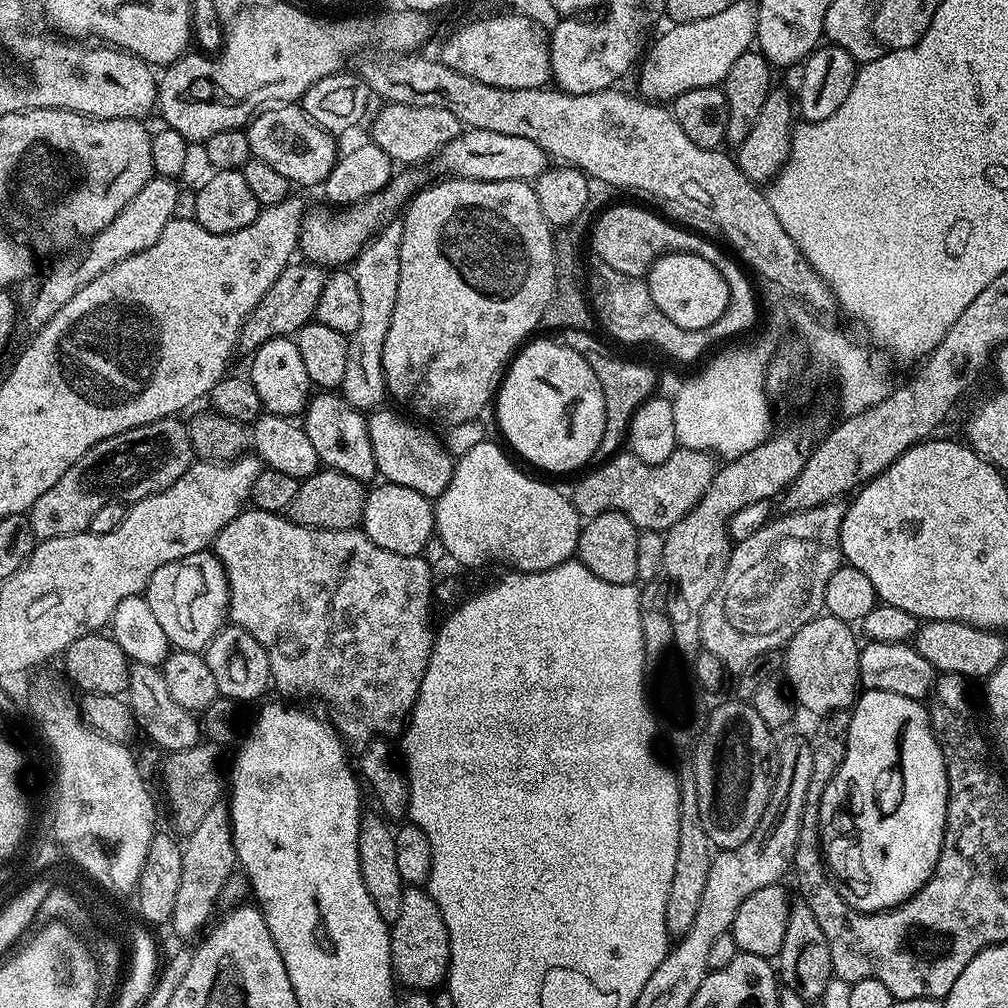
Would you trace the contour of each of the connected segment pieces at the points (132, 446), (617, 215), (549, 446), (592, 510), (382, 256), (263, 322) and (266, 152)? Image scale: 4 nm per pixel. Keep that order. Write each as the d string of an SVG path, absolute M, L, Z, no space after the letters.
M180 418L150 422L106 438L90 446L90 450L86 450L86 454L82 454L82 458L78 458L78 462L74 462L74 466L70 466L70 470L66 470L66 474L62 474L62 478L58 478L58 482L54 482L54 486L50 486L50 490L46 490L46 494L42 494L42 498L38 498L38 502L34 502L28 509L26 515L32 533L37 541L42 541L87 532L90 518L94 518L94 514L98 514L102 506L113 502L135 502L166 490L166 486L178 482L178 478L186 474L193 462L194 453L188 426L183 419L180 421Z
M616 204L613 208L606 209L592 228L592 248L596 251L595 259L599 263L614 266L614 270L622 270L622 274L638 277L643 277L660 256L671 252L698 254L698 258L706 258L706 262L710 262L710 266L722 274L728 288L733 285L732 266L736 260L727 251L724 253L706 237L699 236L696 232L688 233L686 229L679 228L636 204Z
M555 339L535 340L517 351L494 400L500 428L508 439L507 447L517 457L520 455L521 461L529 460L548 472L583 469L583 464L595 457L606 426L598 374L586 362L583 351L568 348Z
M680 446L661 464L647 464L631 451L621 450L596 467L600 468L585 471L576 489L570 492L571 502L581 518L590 521L607 512L623 512L637 530L664 534L706 494L718 464L711 452Z
M399 219L388 223L365 244L357 254L350 271L358 282L358 295L362 298L362 311L358 330L348 337L346 378L342 378L339 391L352 408L379 409L386 400L384 371L382 370L382 346L386 346L386 330L390 330L390 318L394 318L394 302L398 298L398 278L402 274L402 230Z
M293 262L278 274L278 282L266 290L262 302L249 316L244 329L240 331L239 351L245 354L257 352L267 340L279 336L295 337L302 325L315 317L318 300L322 298L322 290L326 279L325 269L311 262Z
M288 102L283 106L268 106L257 111L256 115L246 125L250 150L255 159L266 162L266 166L274 166L282 178L286 178L289 185L301 184L304 188L312 188L323 185L324 179L330 174L330 170L338 159L336 152L337 137L333 133L322 130L310 117L304 113L303 108L295 103Z

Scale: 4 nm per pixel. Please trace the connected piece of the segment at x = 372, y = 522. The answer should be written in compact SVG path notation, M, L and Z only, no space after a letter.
M380 482L375 485L376 489L369 491L364 498L364 509L360 524L363 532L376 546L382 550L390 550L393 554L419 556L424 552L423 548L428 543L433 543L436 531L436 510L431 499L423 496L422 493L410 489L408 486L400 486L387 482Z

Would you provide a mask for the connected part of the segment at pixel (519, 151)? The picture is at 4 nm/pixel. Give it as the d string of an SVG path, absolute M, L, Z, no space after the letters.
M469 128L461 131L454 142L450 142L438 153L441 173L462 180L526 180L535 181L549 167L550 157L538 146L538 142L530 142L530 138L514 138L514 134L494 134L494 130L478 130Z

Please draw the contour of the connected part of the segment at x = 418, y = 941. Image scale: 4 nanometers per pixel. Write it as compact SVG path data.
M420 886L405 887L402 894L402 914L398 914L398 922L390 925L392 934L392 970L397 981L400 980L412 990L436 990L445 983L450 962L450 938L446 930L446 922L442 918L442 910L434 902L428 891Z

